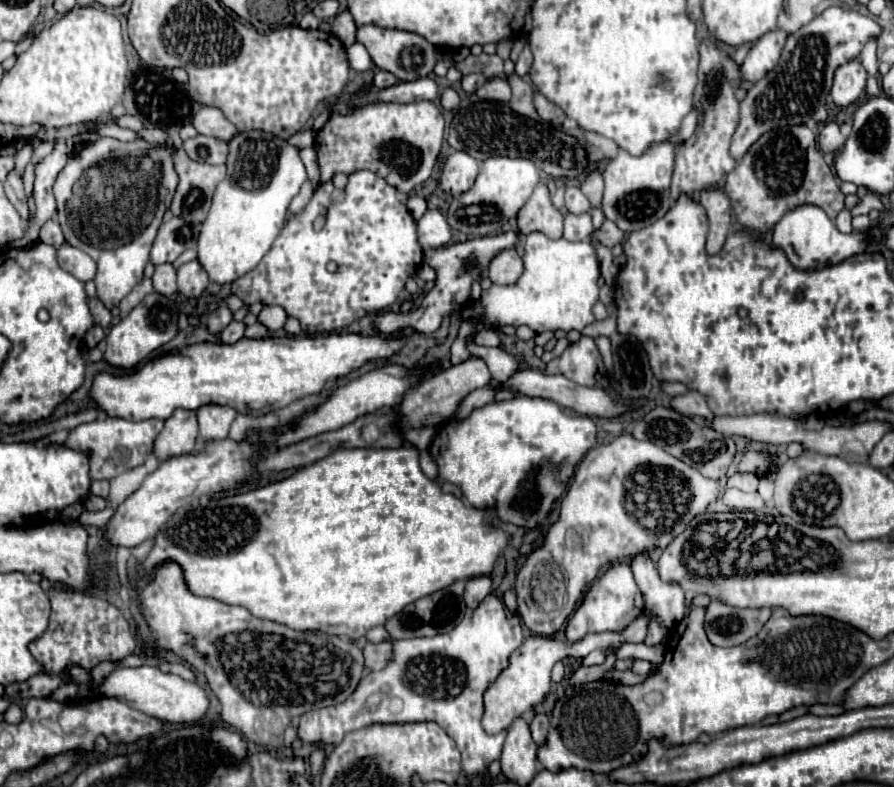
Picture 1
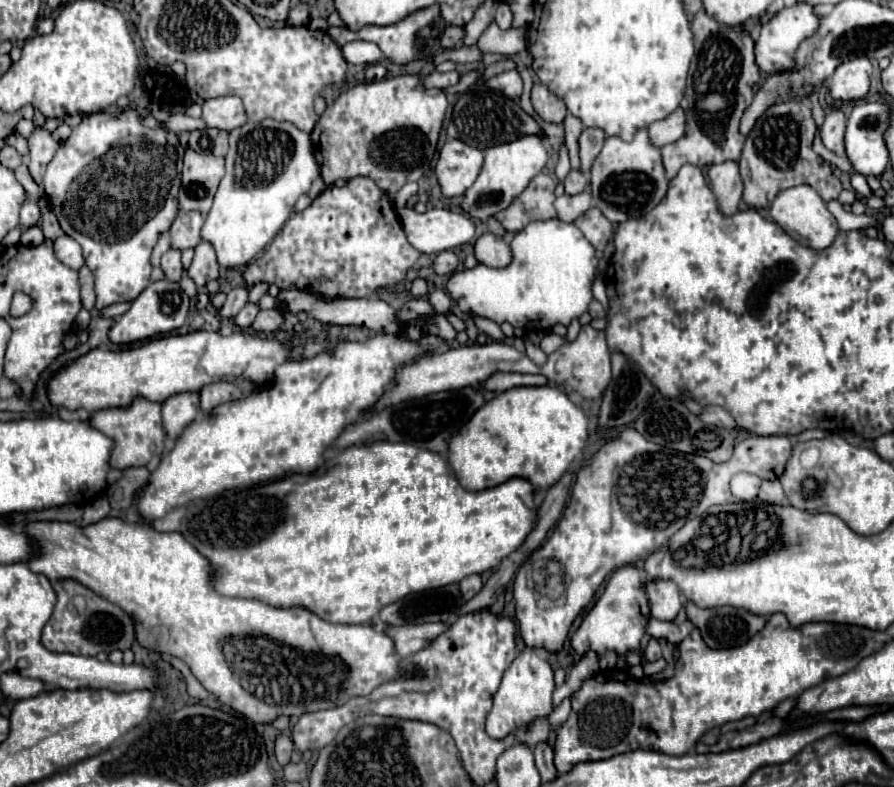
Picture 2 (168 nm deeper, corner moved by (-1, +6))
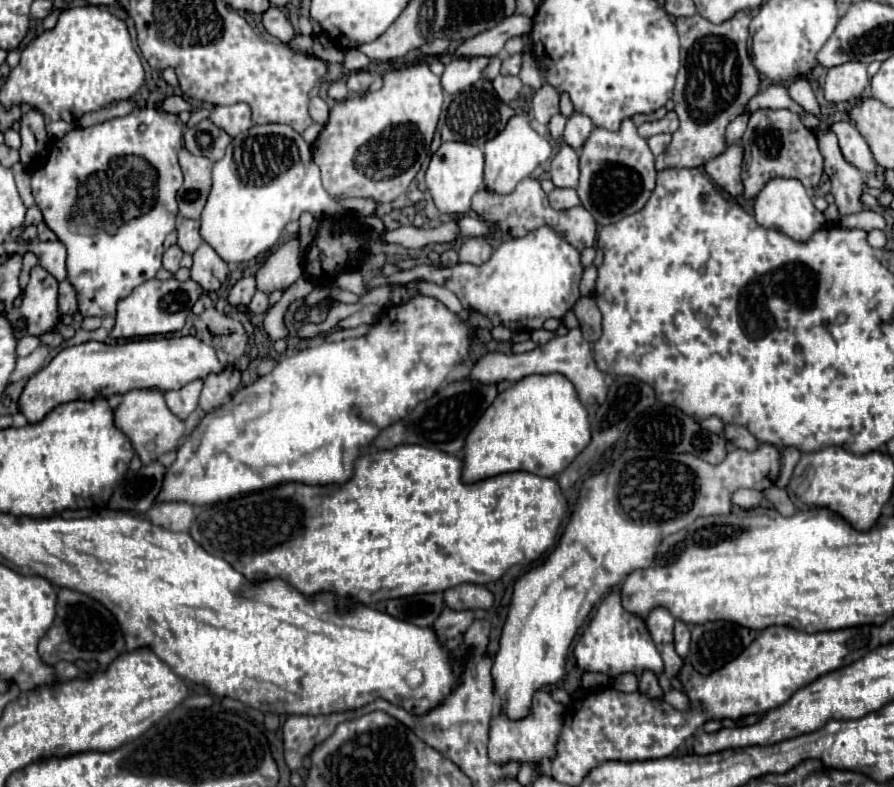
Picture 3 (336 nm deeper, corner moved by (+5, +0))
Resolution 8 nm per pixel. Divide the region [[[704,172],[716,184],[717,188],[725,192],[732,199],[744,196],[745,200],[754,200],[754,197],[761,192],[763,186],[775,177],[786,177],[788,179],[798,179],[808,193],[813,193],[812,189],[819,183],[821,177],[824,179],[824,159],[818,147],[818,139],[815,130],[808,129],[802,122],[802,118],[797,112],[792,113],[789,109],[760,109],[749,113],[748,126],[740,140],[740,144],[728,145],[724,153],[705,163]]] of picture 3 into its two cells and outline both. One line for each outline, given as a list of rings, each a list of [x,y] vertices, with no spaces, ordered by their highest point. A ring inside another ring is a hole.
[[[760,109],[749,113],[748,126],[740,140],[740,145],[744,150],[744,166],[742,166],[741,178],[744,186],[745,200],[754,200],[754,197],[761,192],[763,186],[775,177],[786,177],[788,179],[798,179],[808,193],[813,193],[812,189],[819,183],[821,177],[824,179],[824,159],[818,147],[818,139],[815,130],[808,129],[802,122],[802,118],[797,112],[792,113],[789,109]]]
[[[728,145],[724,153],[705,163],[703,171],[732,199],[738,199],[744,192],[741,172],[744,166],[744,150],[742,145]]]

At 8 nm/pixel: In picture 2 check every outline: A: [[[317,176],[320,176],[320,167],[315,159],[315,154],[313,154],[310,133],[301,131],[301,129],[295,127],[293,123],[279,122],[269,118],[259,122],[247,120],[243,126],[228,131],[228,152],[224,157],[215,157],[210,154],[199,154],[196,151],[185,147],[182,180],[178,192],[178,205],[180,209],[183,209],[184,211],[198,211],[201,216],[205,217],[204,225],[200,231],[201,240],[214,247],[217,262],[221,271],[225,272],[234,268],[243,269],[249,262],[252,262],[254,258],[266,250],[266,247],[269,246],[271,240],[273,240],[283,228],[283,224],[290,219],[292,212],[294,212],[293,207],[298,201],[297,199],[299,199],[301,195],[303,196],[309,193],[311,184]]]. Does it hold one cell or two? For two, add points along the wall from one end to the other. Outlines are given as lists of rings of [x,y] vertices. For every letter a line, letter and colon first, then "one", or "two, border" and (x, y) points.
A: two, border (224, 157), (224, 173), (218, 182), (211, 206), (205, 217)

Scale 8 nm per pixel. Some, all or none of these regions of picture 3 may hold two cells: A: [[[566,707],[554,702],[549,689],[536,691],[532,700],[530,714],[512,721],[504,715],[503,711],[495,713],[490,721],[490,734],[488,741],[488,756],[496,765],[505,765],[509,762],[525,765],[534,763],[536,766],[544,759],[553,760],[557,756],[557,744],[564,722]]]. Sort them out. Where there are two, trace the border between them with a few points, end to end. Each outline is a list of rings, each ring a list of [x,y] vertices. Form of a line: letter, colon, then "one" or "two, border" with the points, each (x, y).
A: one

